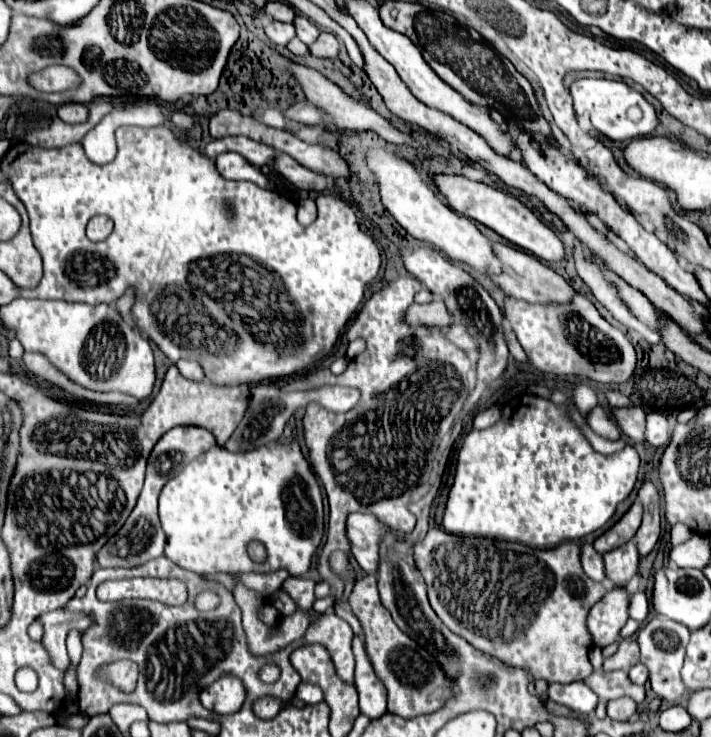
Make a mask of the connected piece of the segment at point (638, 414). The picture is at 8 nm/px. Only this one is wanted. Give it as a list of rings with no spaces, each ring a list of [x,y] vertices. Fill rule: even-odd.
[[[628,407],[628,409],[612,409],[620,429],[636,443],[644,441],[644,419],[646,413],[640,407]]]

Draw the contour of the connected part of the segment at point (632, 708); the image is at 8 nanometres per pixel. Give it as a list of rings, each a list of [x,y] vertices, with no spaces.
[[[618,697],[608,701],[608,717],[616,721],[628,721],[636,713],[636,703],[630,697]]]

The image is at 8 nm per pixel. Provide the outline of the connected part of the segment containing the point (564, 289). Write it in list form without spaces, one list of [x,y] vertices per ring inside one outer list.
[[[492,243],[492,253],[500,259],[502,263],[502,273],[500,275],[490,275],[490,279],[510,297],[516,299],[524,299],[528,303],[566,303],[568,299],[572,299],[574,289],[556,273],[552,271],[548,265],[544,265],[542,261],[538,261],[536,257],[532,257],[530,253],[524,253],[512,245],[504,245],[504,243]]]

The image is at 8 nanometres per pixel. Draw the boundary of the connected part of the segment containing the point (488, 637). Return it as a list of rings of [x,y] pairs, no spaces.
[[[432,527],[422,541],[414,543],[412,551],[416,567],[428,585],[432,609],[450,631],[464,637],[472,647],[506,665],[530,671],[534,679],[546,679],[548,683],[574,683],[590,675],[584,673],[584,663],[588,663],[592,645],[586,617],[590,607],[604,597],[606,589],[602,583],[584,575],[580,565],[580,545],[562,543],[554,549],[532,549],[520,543],[486,537],[458,537]]]

